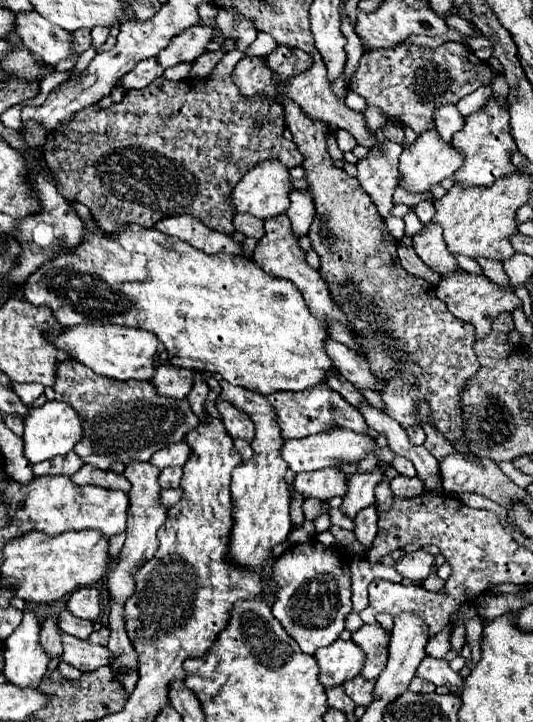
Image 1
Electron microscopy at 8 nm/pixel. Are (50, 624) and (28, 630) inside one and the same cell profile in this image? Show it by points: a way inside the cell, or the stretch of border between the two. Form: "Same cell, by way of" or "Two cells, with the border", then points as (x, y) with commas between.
Two cells, with the border (41, 627), (39, 641), (42, 645), (42, 648), (46, 651), (46, 654), (51, 659)

